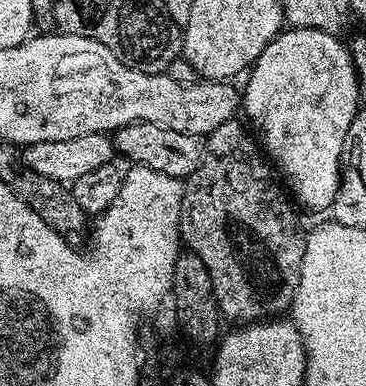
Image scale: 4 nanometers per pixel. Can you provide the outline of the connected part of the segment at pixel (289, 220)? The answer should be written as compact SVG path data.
M234 120L219 124L219 128L215 128L215 132L211 132L204 139L201 163L191 171L188 178L184 179L185 195L183 196L183 204L181 205L179 228L181 229L181 240L184 249L188 251L188 253L199 256L199 260L203 260L203 264L207 264L207 272L211 272L213 297L217 303L217 309L221 312L222 319L229 320L229 318L238 318L236 320L238 323L248 324L258 320L268 320L284 315L286 311L292 307L293 297L299 284L299 276L303 272L303 267L307 262L307 257L305 258L305 250L307 254L307 238L306 235L305 238L301 235L301 230L297 227L297 218L293 215L292 208L289 207L290 199L287 197L286 191L283 189L283 186L283 191L281 191L280 184L273 179L273 174L275 175L274 167L270 165L266 155L259 149L254 135L252 133L249 135L248 132L240 126L239 122L240 121Z

